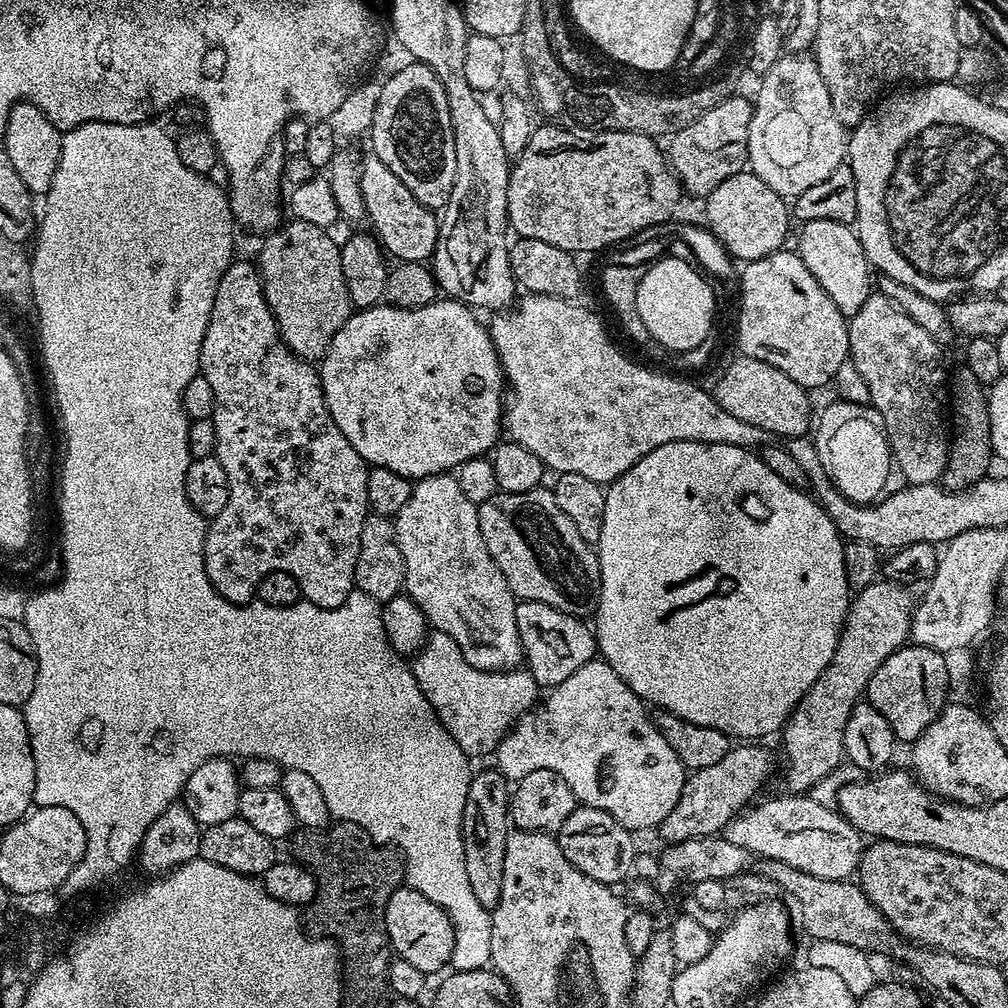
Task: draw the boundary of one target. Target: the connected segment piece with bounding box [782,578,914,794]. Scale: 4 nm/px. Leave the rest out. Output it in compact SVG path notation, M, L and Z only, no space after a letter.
M878 578L859 589L851 599L844 619L843 630L840 632L838 646L830 666L818 676L818 681L806 690L806 694L798 702L798 706L788 716L782 729L784 736L784 784L789 793L808 794L812 787L822 778L841 767L844 755L844 731L850 718L850 710L861 703L867 691L870 678L874 672L897 649L903 647L911 633L911 614L914 602L910 600L907 590L901 583L886 578Z

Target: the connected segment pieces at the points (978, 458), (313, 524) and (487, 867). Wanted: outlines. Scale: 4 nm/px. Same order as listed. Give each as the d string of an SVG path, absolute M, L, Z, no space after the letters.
M967 366L952 376L952 420L950 416L950 443L948 461L942 477L943 487L949 492L962 492L989 475L988 467L994 464L990 442L990 414L985 385L974 378L974 370Z
M233 262L222 274L218 282L218 294L214 294L214 310L210 310L210 322L206 326L206 334L202 338L200 350L199 375L210 382L214 390L214 410L211 414L211 422L216 435L216 450L214 455L218 462L222 462L222 470L226 470L226 482L228 483L228 501L218 515L207 521L204 534L204 561L206 562L206 574L214 586L214 590L222 598L226 598L235 604L247 604L256 594L258 582L266 578L271 572L285 572L294 577L300 584L300 594L319 608L337 608L346 602L346 598L354 590L356 579L354 570L358 562L358 546L362 542L362 526L364 519L370 515L368 499L366 498L366 478L369 465L346 442L346 434L338 430L334 418L330 418L330 410L326 406L324 391L320 385L320 373L311 363L305 362L294 355L280 339L280 327L272 312L268 308L268 300L264 297L264 287L260 284L260 274L255 267L248 264Z
M495 770L476 772L472 777L466 806L462 810L462 838L466 874L474 898L486 909L493 909L502 898L502 870L506 870L506 842L510 831L510 784Z

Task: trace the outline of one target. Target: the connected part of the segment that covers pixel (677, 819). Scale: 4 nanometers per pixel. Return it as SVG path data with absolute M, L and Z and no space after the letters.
M738 744L731 747L721 761L713 766L695 769L684 781L682 794L674 809L658 826L665 843L687 841L717 835L745 809L769 780L774 768L771 754L758 744Z

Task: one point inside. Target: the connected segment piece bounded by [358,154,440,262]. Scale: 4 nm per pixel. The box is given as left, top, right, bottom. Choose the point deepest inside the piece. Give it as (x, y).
(406, 228)

